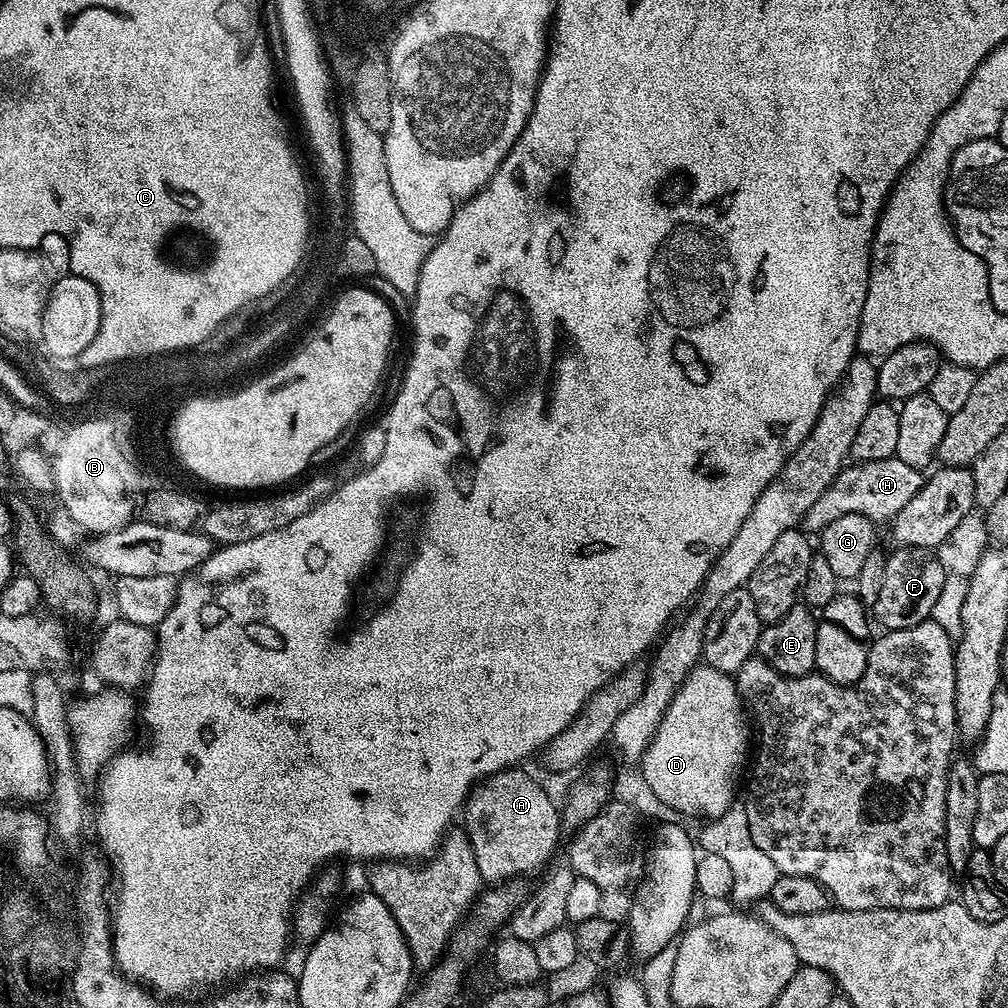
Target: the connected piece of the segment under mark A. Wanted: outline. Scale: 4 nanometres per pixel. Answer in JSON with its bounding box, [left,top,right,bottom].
[462,768,561,886]

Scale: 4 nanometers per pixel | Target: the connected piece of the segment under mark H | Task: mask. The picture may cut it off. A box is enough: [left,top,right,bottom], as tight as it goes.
[802,455,925,534]

